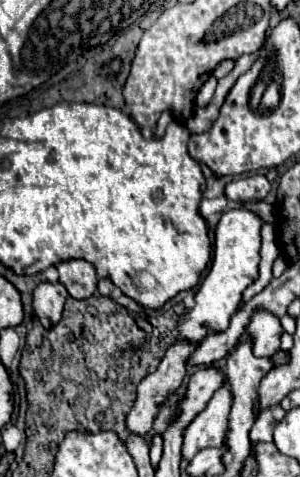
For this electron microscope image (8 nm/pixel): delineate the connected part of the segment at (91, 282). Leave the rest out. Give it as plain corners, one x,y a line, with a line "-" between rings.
67,260
57,264
59,282
73,298
89,298
97,290
95,268
87,260

